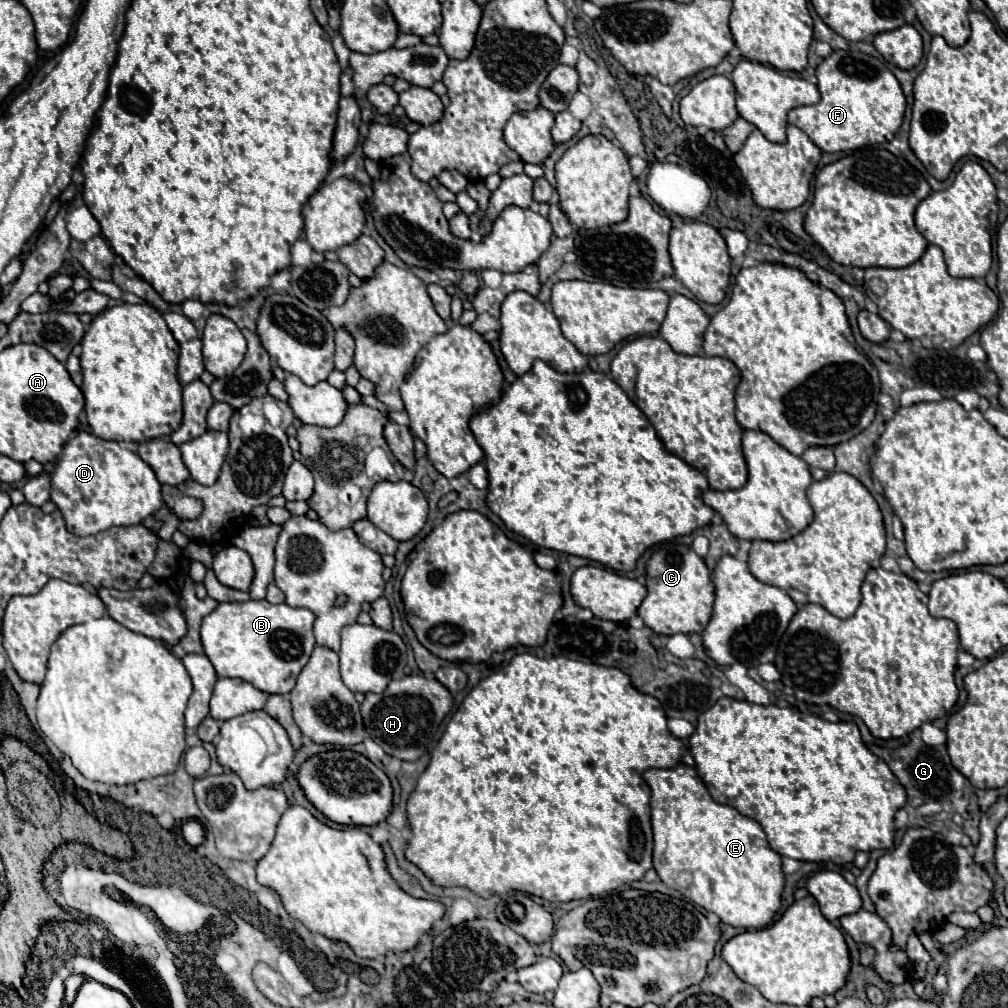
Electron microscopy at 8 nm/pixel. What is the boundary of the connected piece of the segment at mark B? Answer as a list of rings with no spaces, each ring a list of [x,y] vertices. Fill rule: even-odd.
[[[265,599],[219,603],[217,609],[203,619],[201,641],[219,677],[237,677],[263,693],[287,695],[317,645],[313,623],[315,615],[309,609],[293,609],[287,603],[273,605]]]

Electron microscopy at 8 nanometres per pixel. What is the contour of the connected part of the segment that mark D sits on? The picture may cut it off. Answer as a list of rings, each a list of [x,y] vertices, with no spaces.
[[[77,433],[77,437],[65,443],[51,477],[51,501],[59,507],[67,529],[75,535],[95,535],[113,525],[137,525],[165,503],[161,483],[137,453],[91,433]]]

